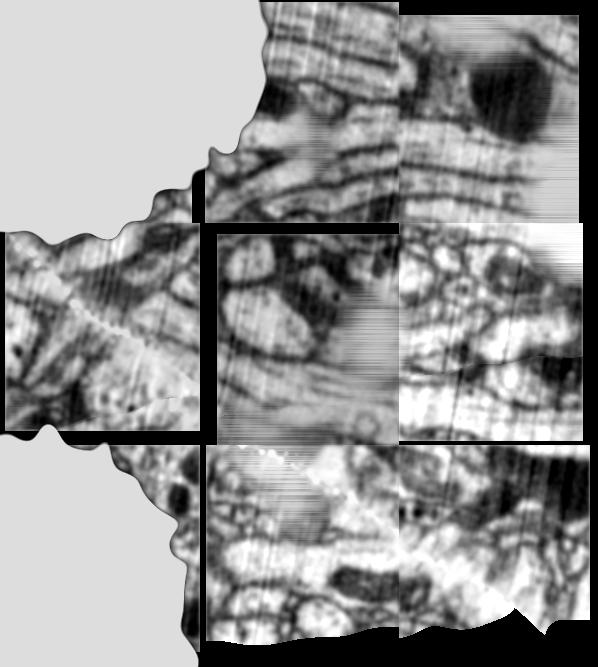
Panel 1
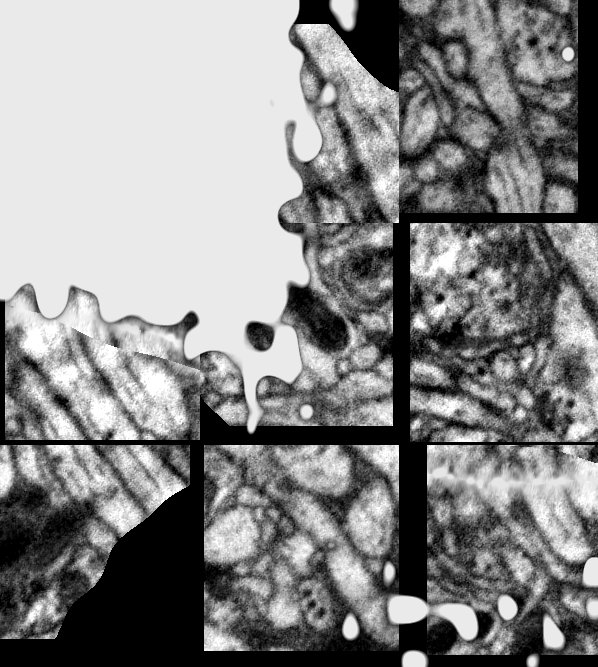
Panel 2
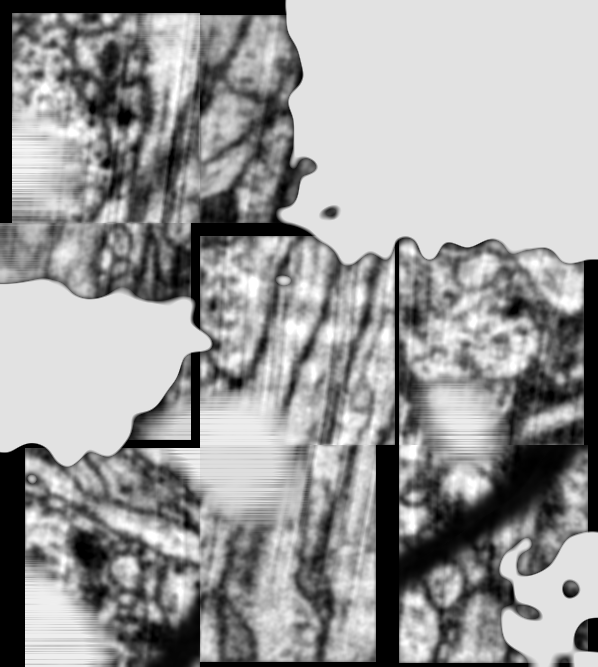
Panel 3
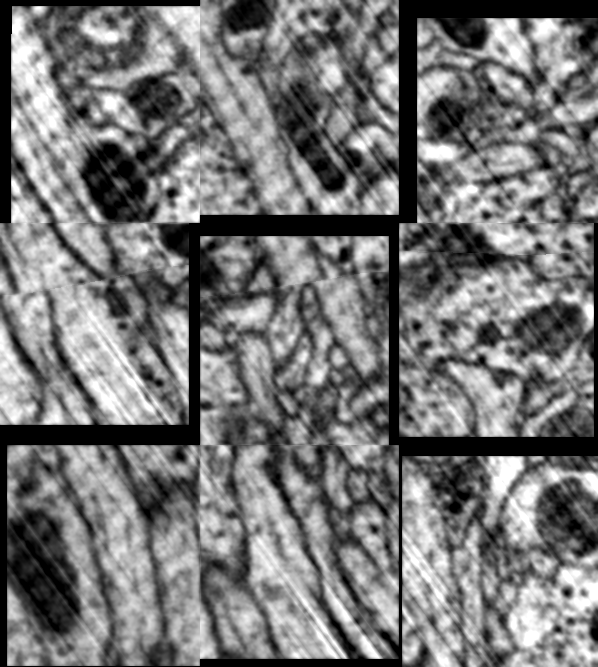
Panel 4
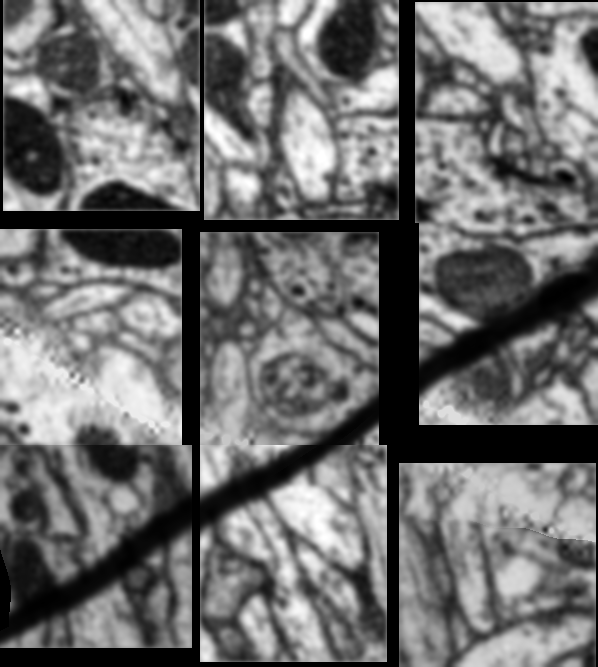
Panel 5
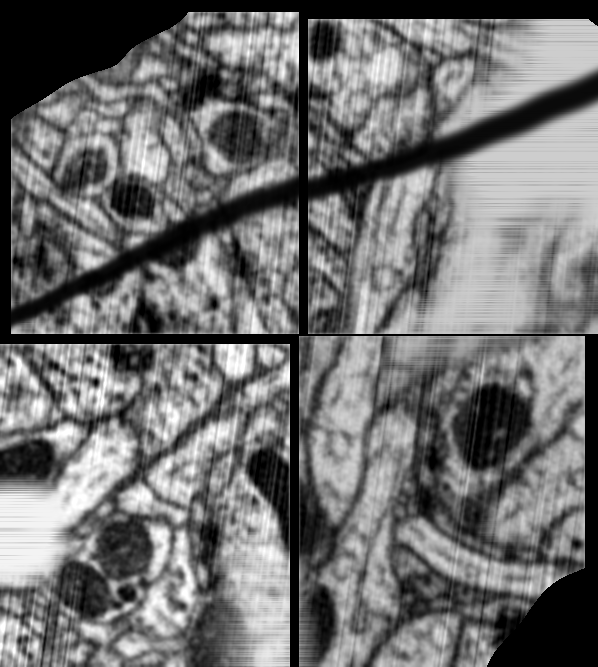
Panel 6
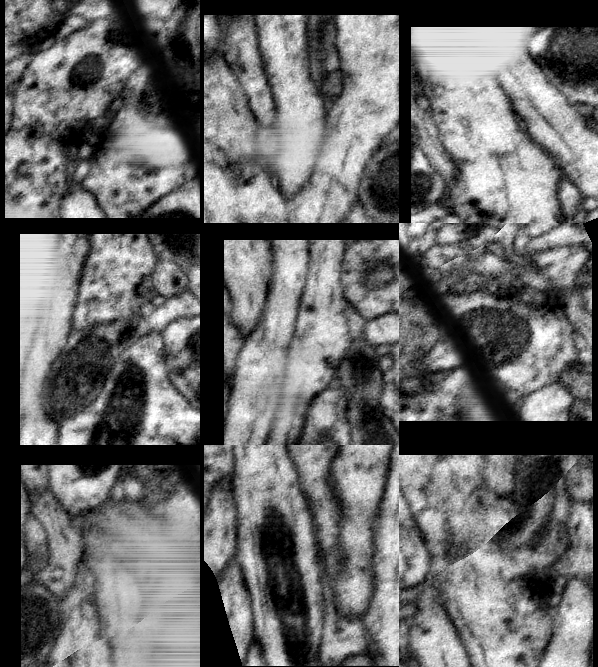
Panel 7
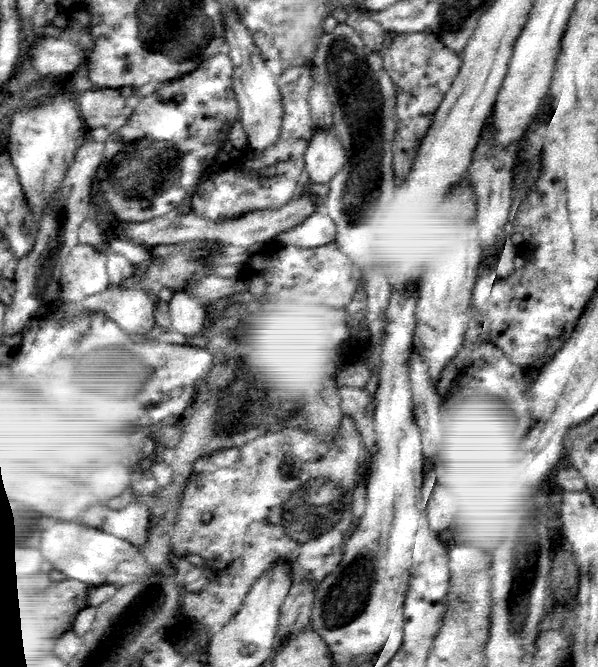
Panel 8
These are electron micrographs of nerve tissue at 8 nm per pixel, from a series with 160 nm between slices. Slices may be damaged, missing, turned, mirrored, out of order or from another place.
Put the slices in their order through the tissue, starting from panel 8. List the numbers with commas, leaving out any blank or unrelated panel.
8, 7, 6, 5, 4, 3, 2, 1

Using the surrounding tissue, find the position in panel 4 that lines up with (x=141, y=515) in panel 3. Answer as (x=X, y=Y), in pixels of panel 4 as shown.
(x=564, y=136)

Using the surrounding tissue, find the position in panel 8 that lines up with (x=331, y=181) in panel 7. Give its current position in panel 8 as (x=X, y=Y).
(x=540, y=443)

